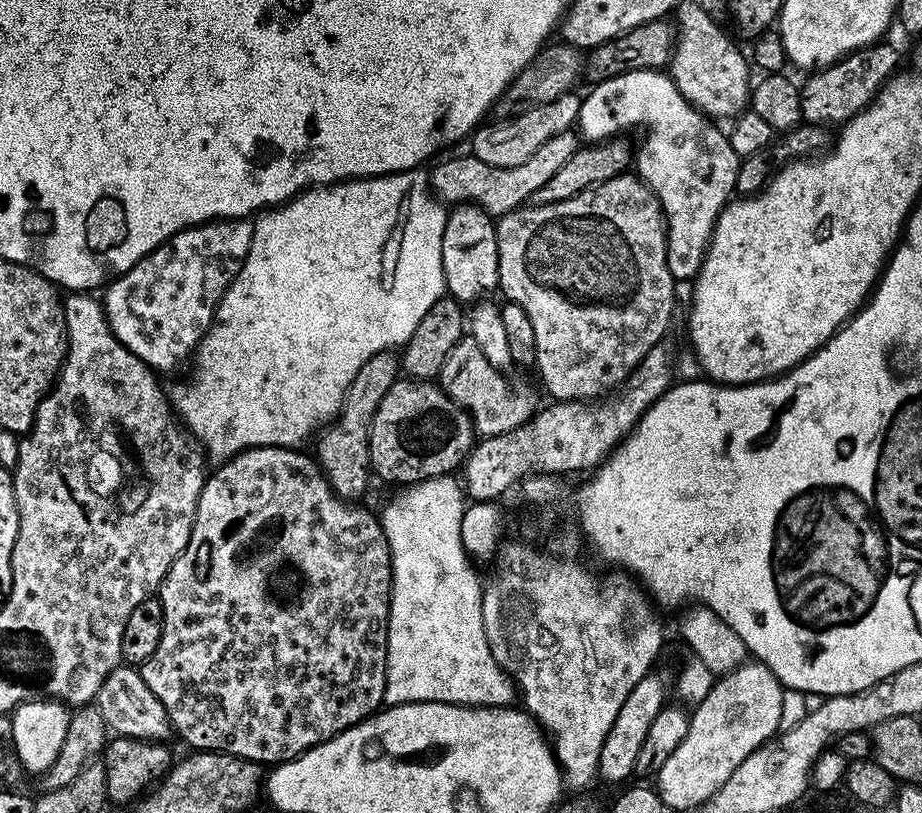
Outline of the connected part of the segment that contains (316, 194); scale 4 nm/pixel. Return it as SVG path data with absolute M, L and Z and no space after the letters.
M423 167L407 168L404 172L392 172L388 176L370 176L358 180L342 180L338 184L325 184L304 189L287 204L269 208L254 220L254 238L250 242L250 254L238 270L234 282L226 290L216 308L216 316L202 342L194 353L196 369L192 380L170 388L170 403L181 424L200 441L205 453L216 462L223 462L248 448L291 448L300 446L313 432L319 433L333 418L339 416L350 382L354 374L374 358L374 354L386 352L403 345L418 330L426 310L445 295L442 274L442 230L446 230L448 212L430 191L430 176Z

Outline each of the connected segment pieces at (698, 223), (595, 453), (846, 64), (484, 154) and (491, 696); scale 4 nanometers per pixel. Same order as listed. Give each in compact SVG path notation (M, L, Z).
M638 70L622 74L619 83L636 84L629 92L620 92L616 96L616 108L622 115L628 116L632 124L645 124L648 133L640 144L640 149L634 152L634 172L643 180L660 200L660 210L666 221L668 233L668 265L670 274L677 282L695 281L696 275L704 261L704 255L708 252L708 239L716 225L725 204L733 199L736 192L736 179L738 178L738 166L741 157L734 150L731 139L724 136L715 128L713 121L704 113L688 103L688 99L679 94L668 96L670 92L670 80L667 75L659 71Z
M661 342L653 346L650 354L642 358L642 362L632 371L632 375L620 385L619 389L603 397L599 402L585 402L582 400L561 400L549 403L549 408L541 407L531 420L527 420L514 431L497 436L485 436L473 447L464 459L462 465L462 484L467 495L476 502L496 502L499 496L511 486L512 483L523 481L533 474L551 474L560 478L563 472L591 473L600 467L608 455L620 445L634 430L634 426L666 394L672 380L672 348L668 342Z
M877 42L869 44L866 48L859 48L857 52L851 52L849 56L843 56L836 63L828 65L811 73L812 76L805 84L799 85L801 98L801 114L803 119L812 126L843 126L850 118L854 118L866 105L871 104L874 97L880 92L881 88L896 75L901 67L900 56L896 53L896 48L892 44Z
M576 94L560 96L546 106L526 110L526 114L497 119L497 124L485 123L471 137L471 155L482 158L482 162L490 162L490 166L518 166L526 162L526 158L530 158L530 154L534 154L542 142L550 142L550 138L569 131L579 121L580 101L581 97Z
M455 475L435 476L424 480L421 484L409 484L401 487L400 492L379 513L378 519L390 550L392 563L392 597L390 598L390 614L388 615L388 653L386 654L386 690L384 704L417 704L418 702L446 702L447 704L469 704L471 708L502 708L511 705L517 699L518 689L510 677L494 662L494 654L490 654L490 642L486 642L486 630L482 626L482 576L472 569L473 561L464 549L464 509L466 492L461 481Z

